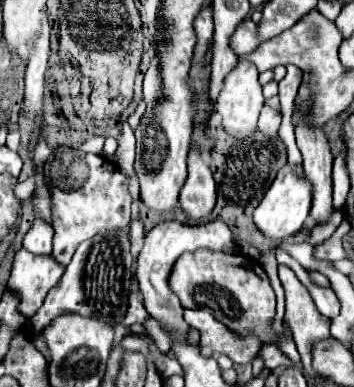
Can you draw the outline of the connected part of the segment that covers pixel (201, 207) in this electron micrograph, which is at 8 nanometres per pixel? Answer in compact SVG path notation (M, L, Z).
M196 148L188 154L188 180L180 192L180 206L196 222L206 222L216 206L212 172Z

